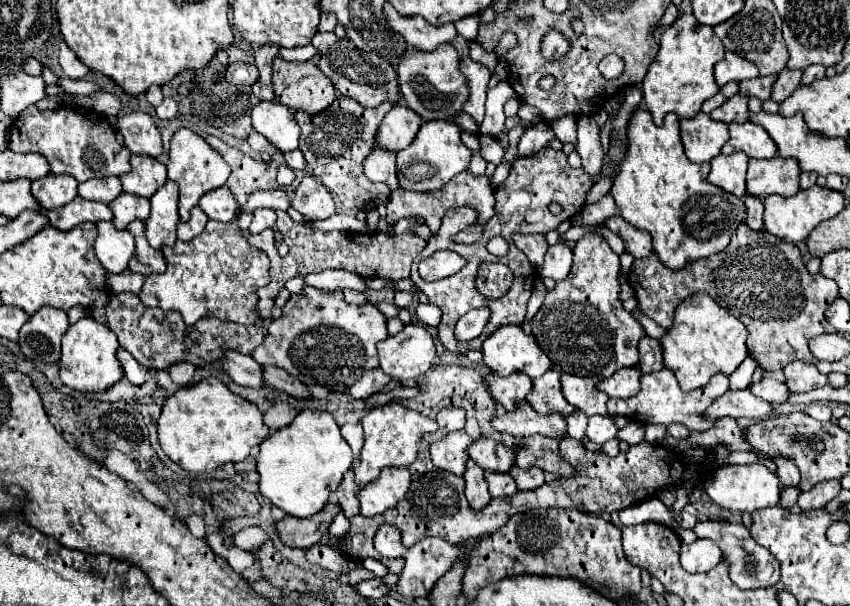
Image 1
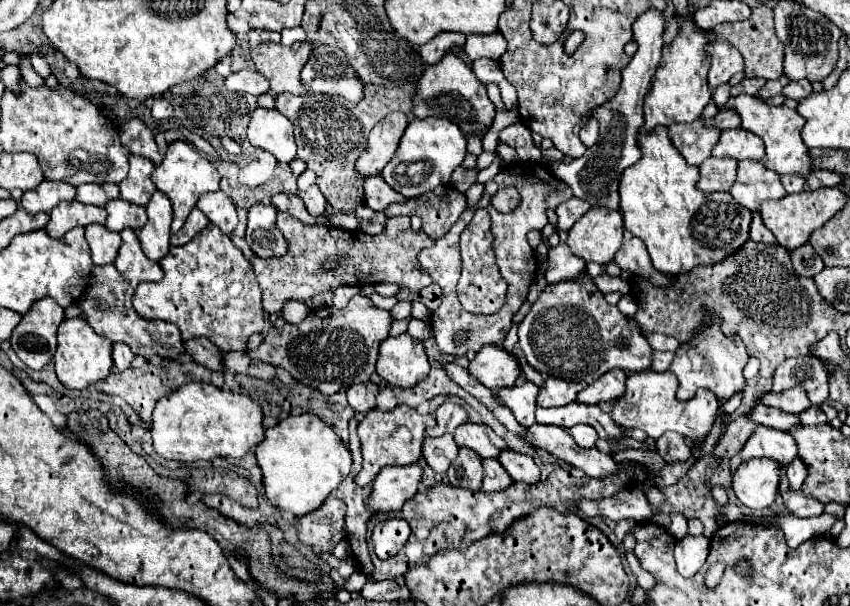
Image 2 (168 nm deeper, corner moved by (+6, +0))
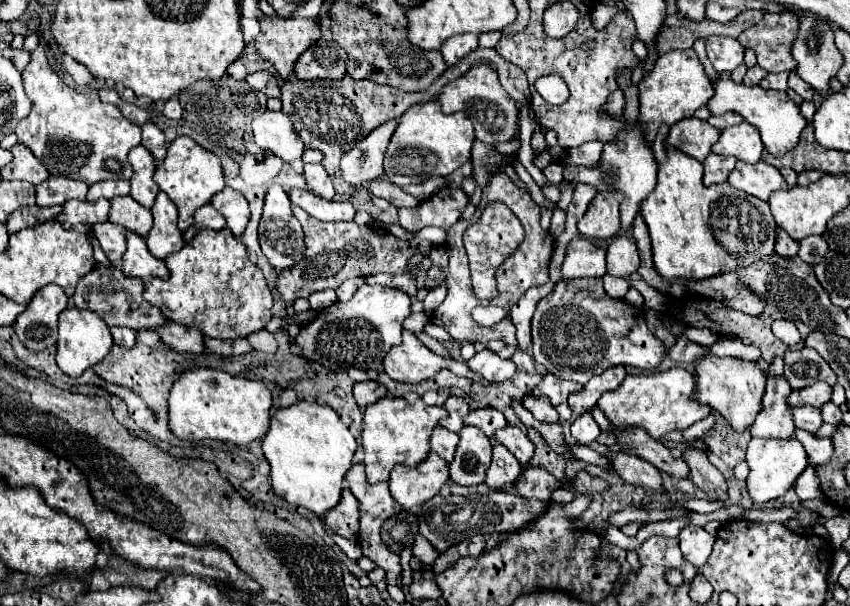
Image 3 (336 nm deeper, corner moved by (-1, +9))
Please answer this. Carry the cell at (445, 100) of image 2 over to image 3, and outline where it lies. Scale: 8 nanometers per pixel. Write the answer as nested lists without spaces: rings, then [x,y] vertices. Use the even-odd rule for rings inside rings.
[[[478,64],[472,66],[466,74],[462,74],[456,80],[450,80],[438,94],[438,102],[442,106],[444,114],[452,114],[456,110],[470,114],[470,122],[474,124],[476,130],[476,140],[484,142],[484,144],[496,144],[496,142],[508,142],[512,140],[514,132],[516,132],[516,118],[518,118],[518,106],[516,102],[510,98],[510,94],[506,94],[506,90],[502,88],[498,74],[494,68],[490,68],[488,64]]]

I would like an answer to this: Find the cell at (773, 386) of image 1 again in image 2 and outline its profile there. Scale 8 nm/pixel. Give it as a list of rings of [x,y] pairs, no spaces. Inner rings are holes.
[[[793,387],[793,389],[783,391],[783,393],[769,391],[763,395],[761,403],[767,407],[777,407],[777,409],[787,411],[787,413],[795,413],[795,415],[799,415],[811,407],[811,401],[809,401],[807,391],[803,387]]]

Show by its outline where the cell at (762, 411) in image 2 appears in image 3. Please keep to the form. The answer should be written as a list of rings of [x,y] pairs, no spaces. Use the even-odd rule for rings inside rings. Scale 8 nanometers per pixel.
[[[794,406],[790,408],[792,416],[794,416],[794,424],[796,428],[804,428],[808,432],[816,432],[822,424],[822,416],[820,410],[814,406]]]

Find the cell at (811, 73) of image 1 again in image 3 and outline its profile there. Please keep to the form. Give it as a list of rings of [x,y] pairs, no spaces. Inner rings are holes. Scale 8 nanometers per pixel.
[[[790,72],[790,78],[788,78],[788,86],[796,92],[796,94],[800,94],[804,100],[812,100],[814,98],[814,94],[816,92],[812,92],[812,86],[808,86],[796,72]]]

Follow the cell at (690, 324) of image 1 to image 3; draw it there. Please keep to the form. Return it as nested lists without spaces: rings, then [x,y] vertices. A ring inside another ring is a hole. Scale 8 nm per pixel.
[[[706,352],[696,362],[694,374],[696,374],[694,398],[698,402],[708,404],[712,410],[722,414],[728,420],[728,424],[738,432],[752,426],[756,414],[762,408],[762,394],[764,394],[764,386],[766,386],[766,376],[756,362],[730,358],[730,356],[720,358],[720,356],[714,356],[712,352]]]

